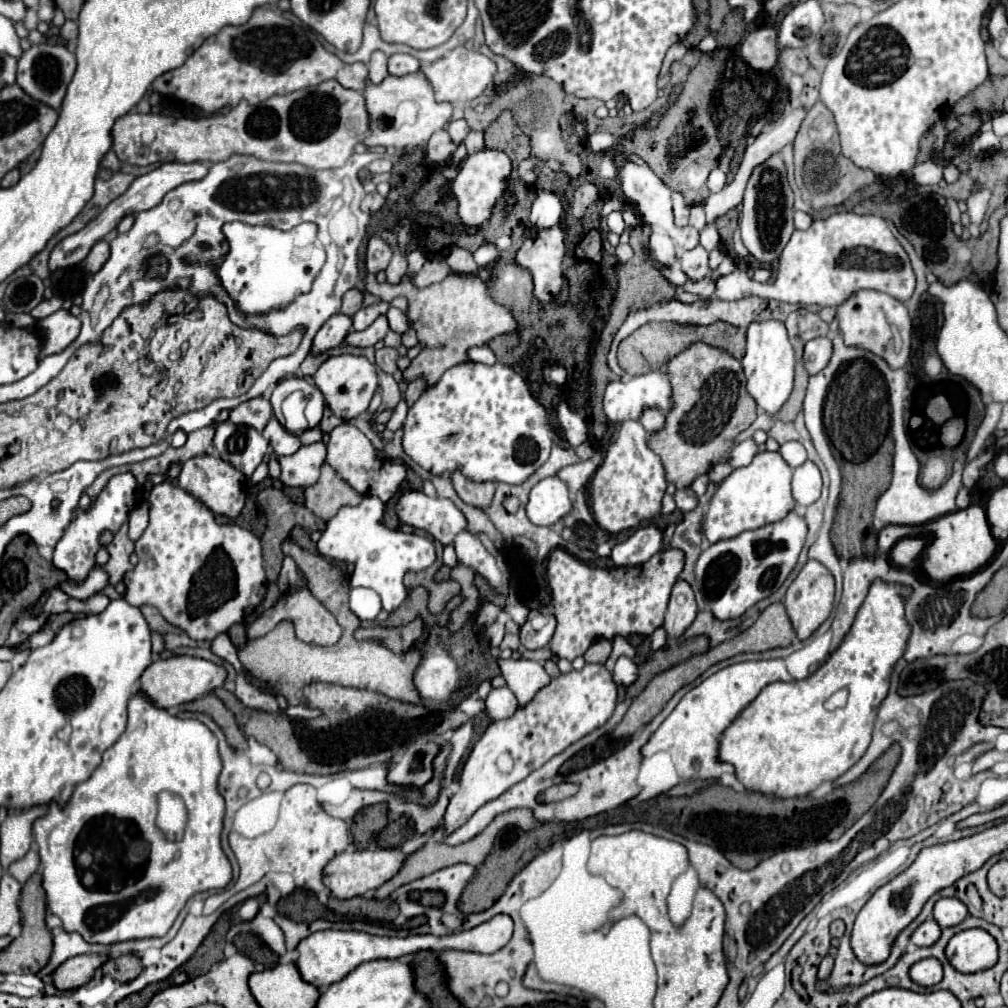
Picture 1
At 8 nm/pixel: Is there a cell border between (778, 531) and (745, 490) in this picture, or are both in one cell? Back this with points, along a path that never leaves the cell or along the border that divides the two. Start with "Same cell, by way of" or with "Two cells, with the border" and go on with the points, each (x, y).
Two cells, with the border (707, 544), (716, 544), (721, 540), (730, 540), (747, 530), (756, 530), (764, 525), (783, 520), (784, 517), (788, 516), (788, 513), (796, 511)

